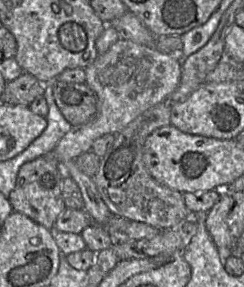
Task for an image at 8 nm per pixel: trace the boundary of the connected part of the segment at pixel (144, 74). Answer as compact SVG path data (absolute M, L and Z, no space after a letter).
M120 38L84 70L85 83L99 99L99 112L92 121L73 127L60 139L52 155L61 165L90 151L100 136L120 132L144 111L174 92L180 83L181 61L174 54L163 52L155 46Z

